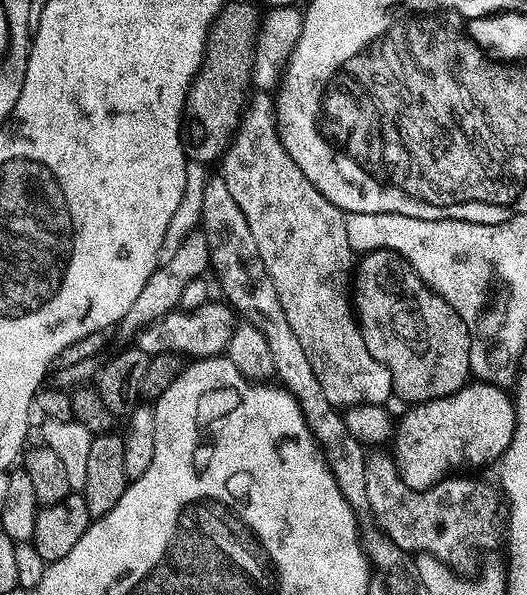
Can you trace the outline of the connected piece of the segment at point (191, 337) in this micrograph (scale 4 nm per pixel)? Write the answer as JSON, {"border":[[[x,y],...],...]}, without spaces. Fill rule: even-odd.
{"border":[[[212,300],[201,304],[192,310],[176,308],[167,314],[142,327],[133,342],[134,349],[145,352],[148,356],[152,354],[178,354],[188,356],[190,359],[214,358],[222,355],[227,349],[231,333],[235,327],[235,320],[222,301]]]}

